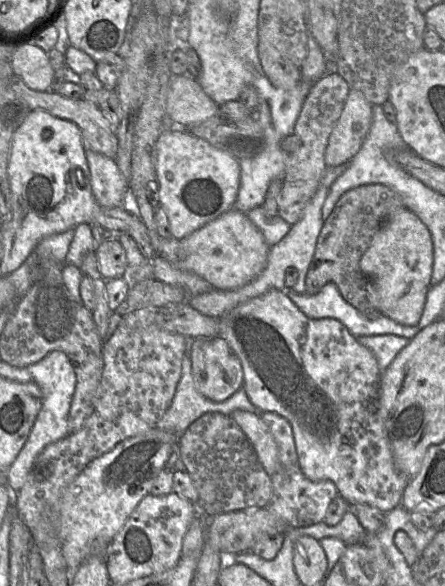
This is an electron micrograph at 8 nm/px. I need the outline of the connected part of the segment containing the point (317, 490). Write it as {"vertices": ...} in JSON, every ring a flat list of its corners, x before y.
{"vertices":[[261,412,263,421,269,427,278,447,278,463,272,476,273,494,270,510,295,528,308,527,324,521,332,501,339,491,332,481,312,481,301,470,293,430,290,423,273,412]]}

